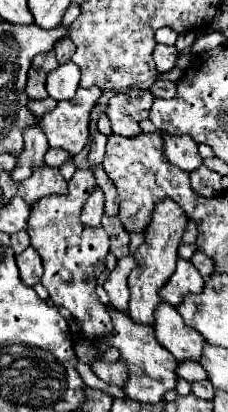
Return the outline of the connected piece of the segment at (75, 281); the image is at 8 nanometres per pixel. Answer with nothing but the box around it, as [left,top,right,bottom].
[27,170,127,386]

